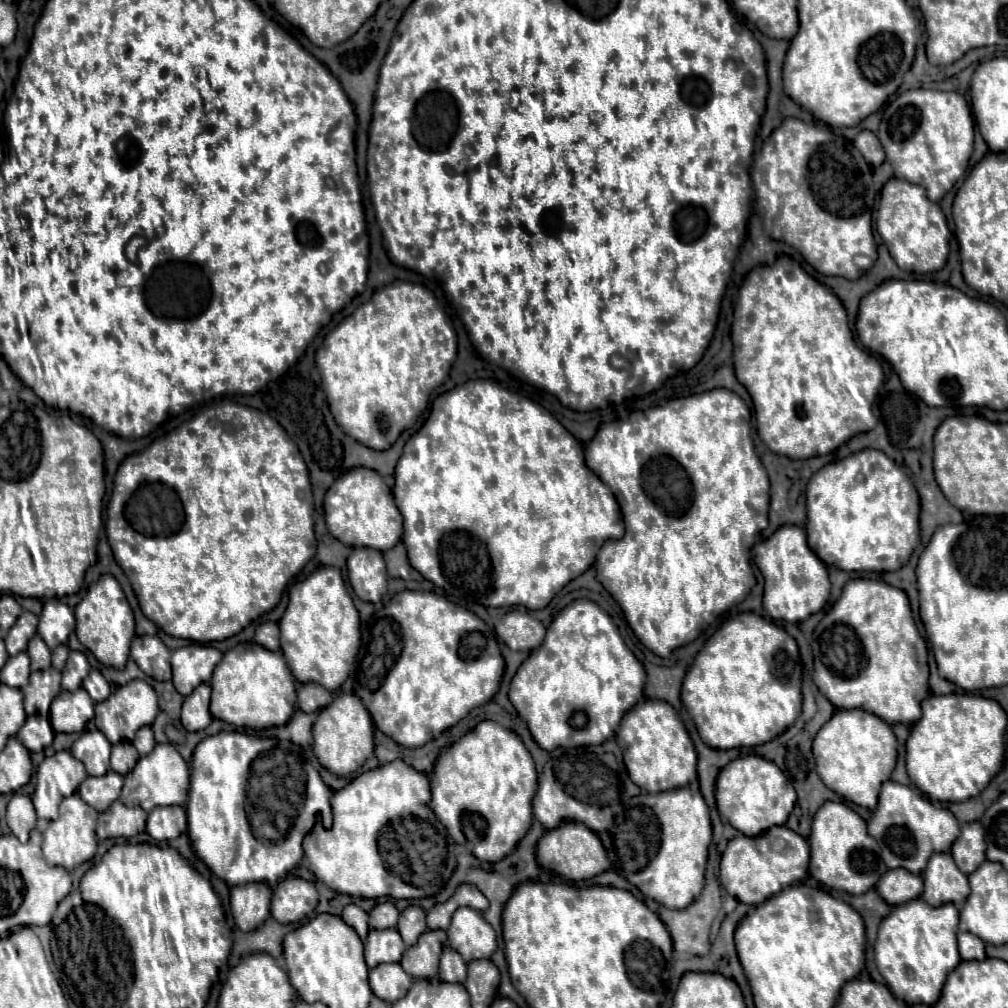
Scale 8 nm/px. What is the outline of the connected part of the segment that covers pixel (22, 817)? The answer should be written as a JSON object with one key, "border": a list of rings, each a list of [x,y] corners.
{"border":[[[12,795],[6,809],[6,823],[22,843],[26,843],[30,831],[36,827],[36,819],[32,799],[28,795]]]}

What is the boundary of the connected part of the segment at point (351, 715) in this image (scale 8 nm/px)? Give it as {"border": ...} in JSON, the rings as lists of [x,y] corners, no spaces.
{"border":[[[338,693],[334,701],[318,713],[314,721],[314,753],[332,775],[346,777],[374,755],[374,725],[368,709],[352,693]]]}

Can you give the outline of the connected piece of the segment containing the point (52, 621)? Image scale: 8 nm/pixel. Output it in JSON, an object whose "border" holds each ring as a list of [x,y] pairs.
{"border":[[[46,601],[44,609],[40,613],[38,623],[38,635],[46,639],[46,645],[50,649],[68,643],[68,635],[74,629],[74,611],[60,601]]]}

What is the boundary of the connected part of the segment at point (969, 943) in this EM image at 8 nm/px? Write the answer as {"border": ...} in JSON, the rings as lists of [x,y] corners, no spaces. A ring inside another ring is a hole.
{"border":[[[962,931],[958,933],[958,951],[960,951],[960,957],[964,961],[982,961],[982,959],[986,959],[982,939],[978,939],[976,935],[970,935],[970,933],[962,933]]]}

